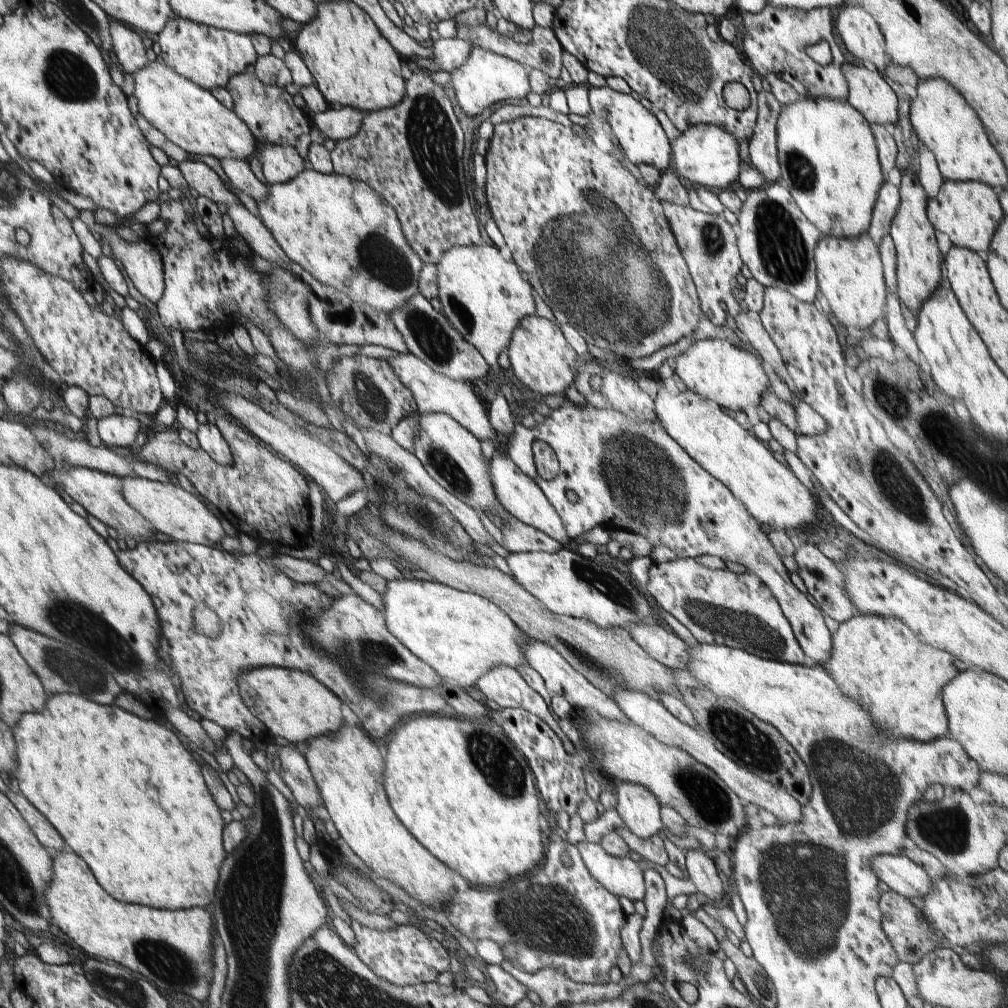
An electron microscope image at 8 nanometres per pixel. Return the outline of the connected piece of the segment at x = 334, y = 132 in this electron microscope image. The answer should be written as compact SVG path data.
M329 106L325 112L313 116L313 124L315 124L315 130L319 130L325 138L339 142L355 136L363 118L365 114L361 110L353 110L353 108L333 110Z

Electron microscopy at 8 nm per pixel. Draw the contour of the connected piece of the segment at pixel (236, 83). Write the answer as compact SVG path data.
M237 74L229 80L225 90L233 98L233 114L239 116L249 132L257 138L261 146L271 144L271 146L295 146L295 140L301 134L309 134L309 124L303 112L291 102L291 96L277 86L267 86L263 84L255 74Z

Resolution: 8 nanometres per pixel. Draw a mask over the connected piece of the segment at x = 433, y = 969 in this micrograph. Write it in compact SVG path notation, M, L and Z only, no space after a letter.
M351 922L357 946L355 954L383 980L395 984L395 986L417 986L417 984L429 984L435 980L437 974L449 970L447 952L437 942L437 938L429 938L425 932L419 930L419 926L399 926L393 932L375 932L367 930L359 922Z

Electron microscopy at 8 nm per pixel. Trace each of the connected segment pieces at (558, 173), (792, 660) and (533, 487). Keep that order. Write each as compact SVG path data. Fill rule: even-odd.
M525 116L503 122L493 126L485 154L487 176L483 188L489 214L511 250L513 262L549 306L555 322L575 328L587 344L597 342L595 346L603 352L621 356L619 362L631 362L697 334L701 306L661 202L651 188L633 178L615 160L611 154L613 148L613 142L601 128L595 130L591 140L583 140L579 134L573 134L569 126L545 118ZM577 298L583 300L587 308L591 304L589 316L581 320L573 314L583 312Z
M675 558L661 564L653 562L647 590L665 612L691 632L697 644L729 646L763 660L779 660L797 666L811 664L799 648L793 628L783 616L771 588L749 572L735 574L729 570L711 570L701 566L695 558Z
M497 450L493 454L493 458L489 460L489 480L491 480L491 490L495 494L495 500L505 508L507 514L511 514L511 518L517 518L523 524L527 524L527 526L531 526L531 528L535 528L539 532L545 532L547 536L557 540L563 548L571 548L571 544L569 544L571 538L563 530L563 524L561 524L559 516L555 514L553 506L547 502L547 498L541 492L541 488L531 478L527 478L515 466L515 462L511 462L511 458L507 458L501 450Z

